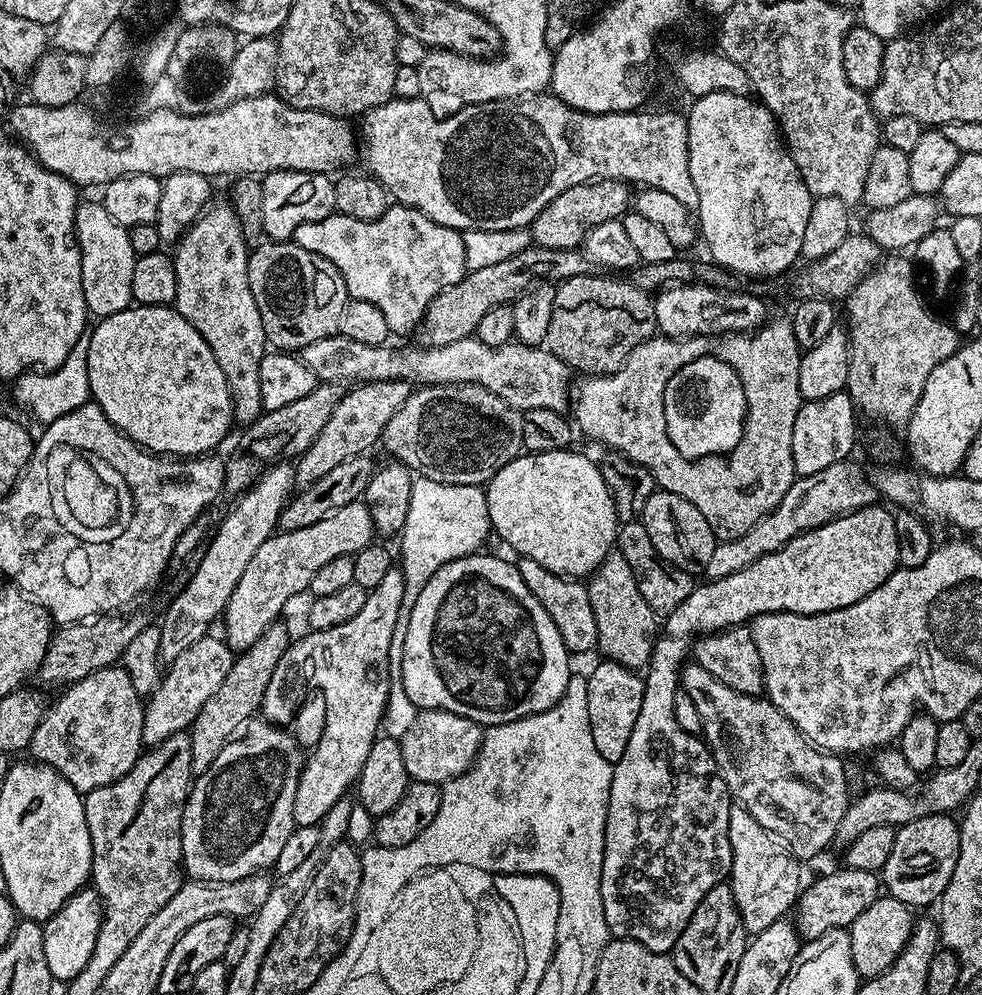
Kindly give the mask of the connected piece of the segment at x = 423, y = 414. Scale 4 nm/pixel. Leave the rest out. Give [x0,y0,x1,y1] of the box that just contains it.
[382,384,523,486]

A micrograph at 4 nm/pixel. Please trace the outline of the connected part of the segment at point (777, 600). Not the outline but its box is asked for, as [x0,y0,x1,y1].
[602,506,900,953]

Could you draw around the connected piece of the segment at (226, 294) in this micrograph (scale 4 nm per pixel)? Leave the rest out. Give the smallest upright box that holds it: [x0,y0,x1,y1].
[174,203,269,425]

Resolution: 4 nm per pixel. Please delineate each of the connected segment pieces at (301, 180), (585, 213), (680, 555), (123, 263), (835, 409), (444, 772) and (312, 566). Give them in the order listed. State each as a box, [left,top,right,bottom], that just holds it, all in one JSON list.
[[262,170,336,242],[531,180,634,248],[642,490,718,574],[78,203,137,318],[794,391,858,477],[399,708,485,786],[222,502,375,654]]

